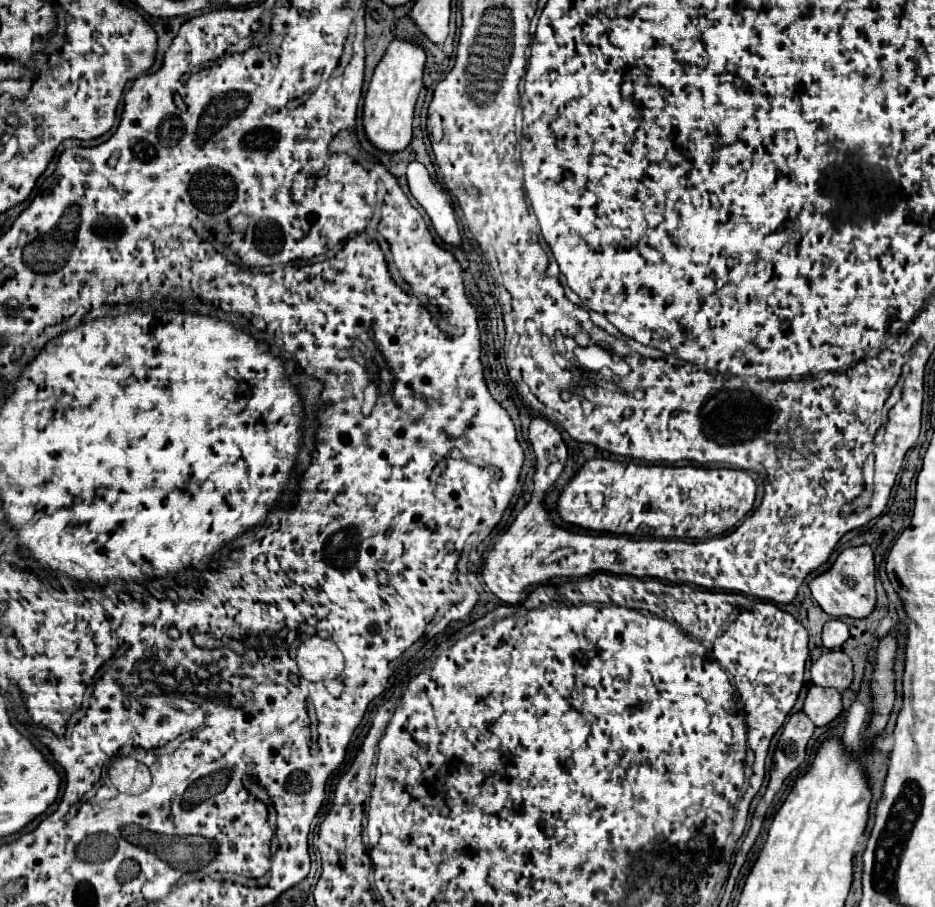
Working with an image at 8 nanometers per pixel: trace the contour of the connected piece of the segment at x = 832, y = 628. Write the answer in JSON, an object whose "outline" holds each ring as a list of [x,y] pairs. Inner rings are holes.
{"outline":[[[830,619],[822,631],[822,645],[828,651],[834,651],[834,649],[840,649],[848,637],[850,637],[848,625],[842,623],[840,619]]]}

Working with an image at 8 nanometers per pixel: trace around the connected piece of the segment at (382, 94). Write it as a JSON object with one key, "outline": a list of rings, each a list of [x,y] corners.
{"outline":[[[394,39],[386,55],[378,63],[368,93],[364,97],[364,109],[362,109],[364,133],[376,149],[384,153],[398,153],[410,145],[412,115],[414,115],[418,93],[422,89],[424,63],[426,63],[426,53],[404,39]]]}

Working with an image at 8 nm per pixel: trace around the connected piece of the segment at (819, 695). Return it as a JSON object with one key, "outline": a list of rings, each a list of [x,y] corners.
{"outline":[[[812,685],[804,701],[804,713],[816,727],[824,727],[842,713],[842,695],[836,689]]]}

